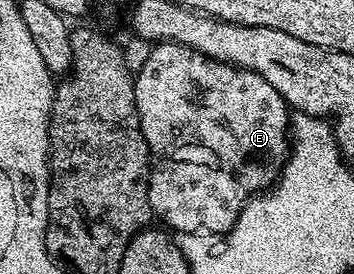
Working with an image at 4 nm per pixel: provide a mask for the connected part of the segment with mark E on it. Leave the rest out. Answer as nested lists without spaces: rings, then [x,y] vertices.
[[[160,42],[156,48],[144,60],[140,72],[135,73],[134,98],[138,106],[138,118],[142,126],[142,134],[148,143],[152,174],[148,181],[148,201],[153,213],[160,216],[169,224],[169,229],[177,228],[180,234],[199,234],[201,232],[228,232],[234,226],[234,222],[240,217],[241,210],[249,200],[257,194],[263,193],[272,187],[280,179],[280,173],[284,170],[284,163],[288,161],[290,151],[290,109],[288,103],[262,78],[257,72],[251,72],[246,68],[237,68],[235,64],[224,64],[221,60],[211,60],[200,52],[194,51],[181,44]]]

